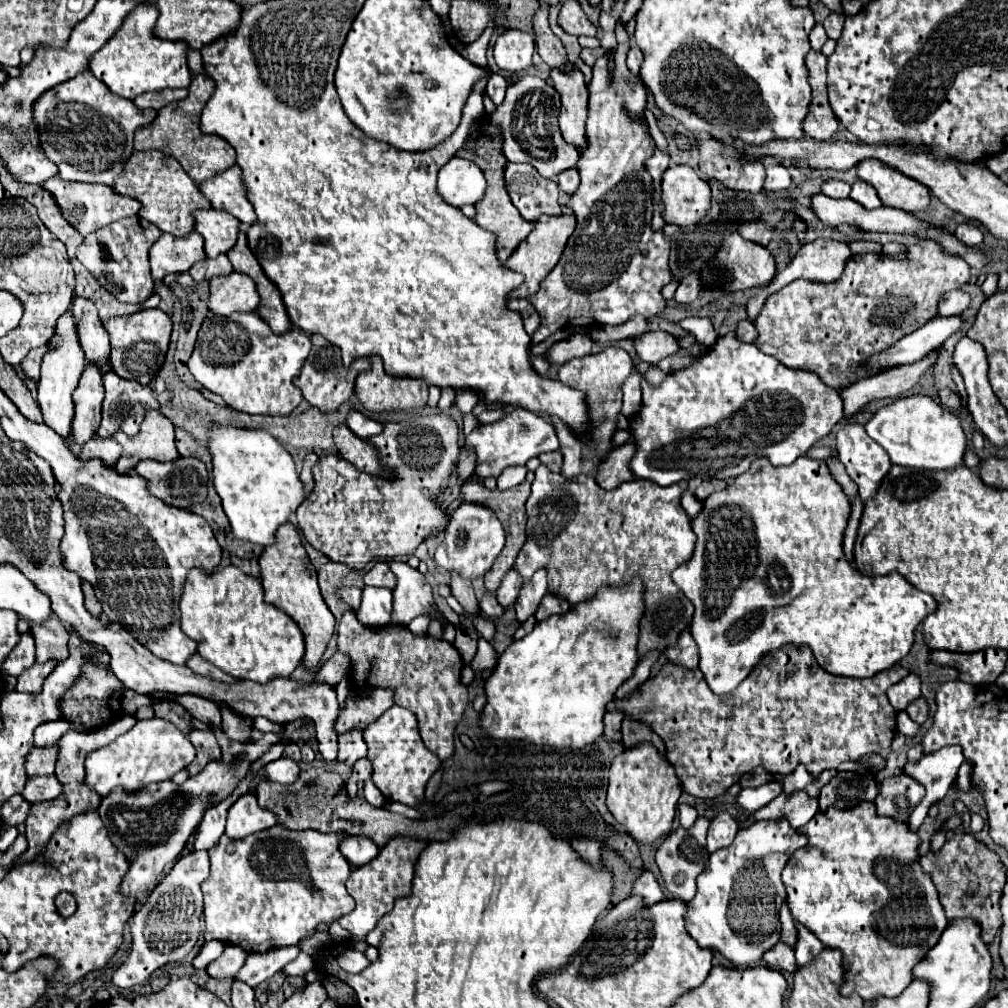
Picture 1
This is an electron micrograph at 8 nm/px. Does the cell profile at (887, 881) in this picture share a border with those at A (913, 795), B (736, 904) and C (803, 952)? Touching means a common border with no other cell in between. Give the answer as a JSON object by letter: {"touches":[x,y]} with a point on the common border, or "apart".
{"A":{"touches":[887,816]},"B":{"touches":[789,859]},"C":{"touches":[810,931]}}

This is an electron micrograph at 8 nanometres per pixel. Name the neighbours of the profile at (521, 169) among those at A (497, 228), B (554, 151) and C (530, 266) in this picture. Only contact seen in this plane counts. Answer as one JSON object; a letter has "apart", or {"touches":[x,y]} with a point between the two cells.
{"A":{"touches":[512,202]},"B":{"touches":[534,169]},"C":{"touches":[546,215]}}

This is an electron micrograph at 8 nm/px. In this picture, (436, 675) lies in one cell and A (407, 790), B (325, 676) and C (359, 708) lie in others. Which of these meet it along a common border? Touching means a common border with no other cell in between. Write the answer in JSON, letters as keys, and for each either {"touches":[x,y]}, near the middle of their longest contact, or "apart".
{"A":{"touches":[419,731]},"B":{"touches":[350,661]},"C":{"touches":[378,686]}}

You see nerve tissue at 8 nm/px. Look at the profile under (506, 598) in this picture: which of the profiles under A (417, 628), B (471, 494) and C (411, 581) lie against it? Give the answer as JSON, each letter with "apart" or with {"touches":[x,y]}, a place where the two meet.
{"A":"apart","B":{"touches":[503,577]},"C":"apart"}

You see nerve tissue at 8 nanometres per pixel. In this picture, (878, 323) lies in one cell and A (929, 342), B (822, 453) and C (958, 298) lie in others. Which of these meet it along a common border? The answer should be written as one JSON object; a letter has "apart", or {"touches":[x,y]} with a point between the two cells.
{"A":{"touches":[895,343]},"B":"apart","C":{"touches":[944,295]}}

